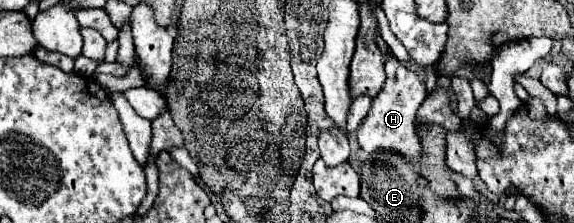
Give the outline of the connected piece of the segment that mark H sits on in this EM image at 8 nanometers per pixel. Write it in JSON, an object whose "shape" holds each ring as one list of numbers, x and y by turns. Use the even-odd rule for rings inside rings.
{"shape":[[377,29,376,43,386,58,386,76,388,78,384,82,382,92,374,98,374,104,372,104,364,124,358,130,358,144,370,156,376,156,378,152,390,152,396,156,402,156,408,162,414,162,416,166,424,166,422,165,422,146,418,142,414,122,416,122,416,110,420,108,420,104,424,102,424,98,428,94,426,86,414,72,406,70,398,62,398,58,390,52,390,48,380,36,379,29]]}

